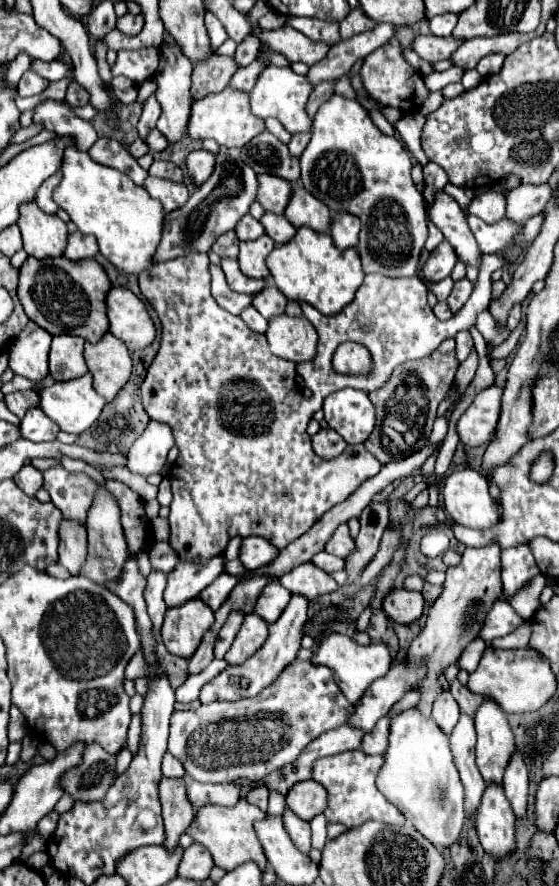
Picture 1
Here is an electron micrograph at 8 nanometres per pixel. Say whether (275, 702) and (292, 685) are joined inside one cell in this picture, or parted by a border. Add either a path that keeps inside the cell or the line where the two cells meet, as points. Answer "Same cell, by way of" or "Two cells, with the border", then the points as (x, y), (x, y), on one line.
Same cell, by way of (283, 692)

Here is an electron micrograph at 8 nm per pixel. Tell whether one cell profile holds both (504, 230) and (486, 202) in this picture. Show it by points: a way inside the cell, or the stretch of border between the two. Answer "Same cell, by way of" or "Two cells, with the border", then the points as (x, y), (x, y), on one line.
Two cells, with the border (467, 216), (474, 215), (475, 217), (482, 219), (485, 223), (488, 224), (498, 223), (501, 219), (505, 218)

